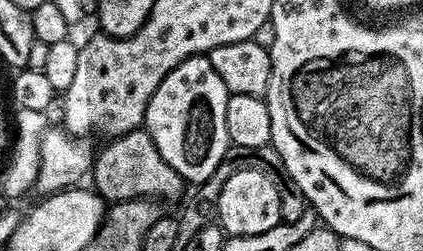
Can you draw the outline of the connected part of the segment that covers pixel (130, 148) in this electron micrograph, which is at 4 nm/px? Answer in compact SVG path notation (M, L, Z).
M146 130L127 132L124 136L109 139L104 149L95 153L90 173L91 187L106 202L117 204L123 200L154 200L165 202L185 195L186 181L158 154L154 138Z

